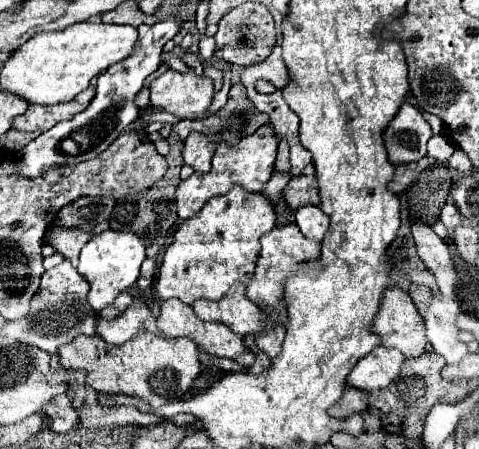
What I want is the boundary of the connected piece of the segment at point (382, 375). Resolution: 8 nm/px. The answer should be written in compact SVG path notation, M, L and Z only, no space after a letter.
M376 346L370 354L358 360L358 364L352 368L348 376L348 384L360 390L382 390L386 388L394 378L400 376L402 362L406 358L396 348Z

